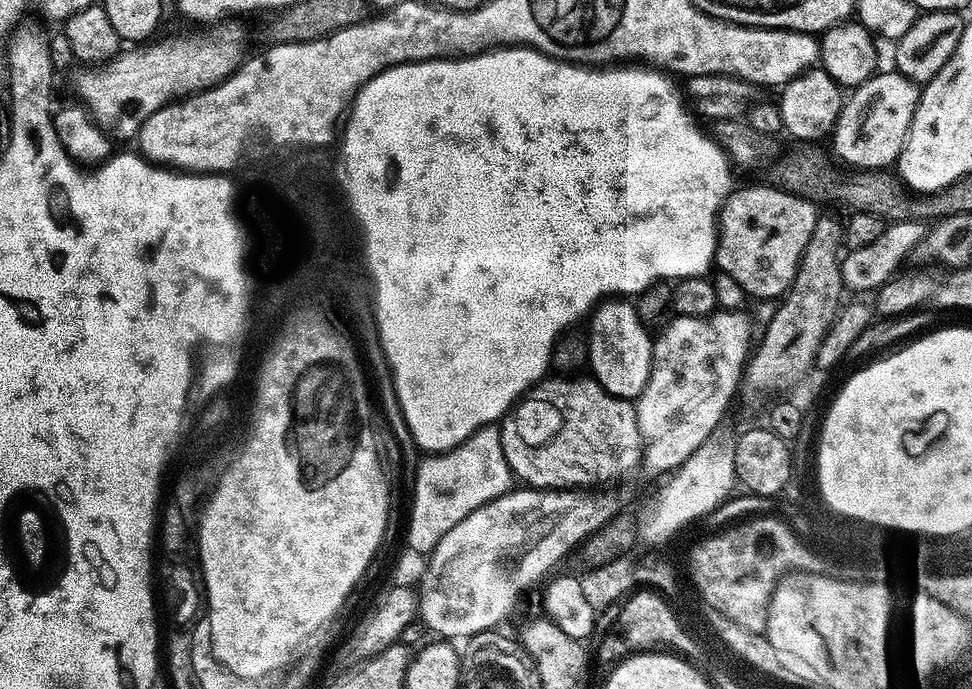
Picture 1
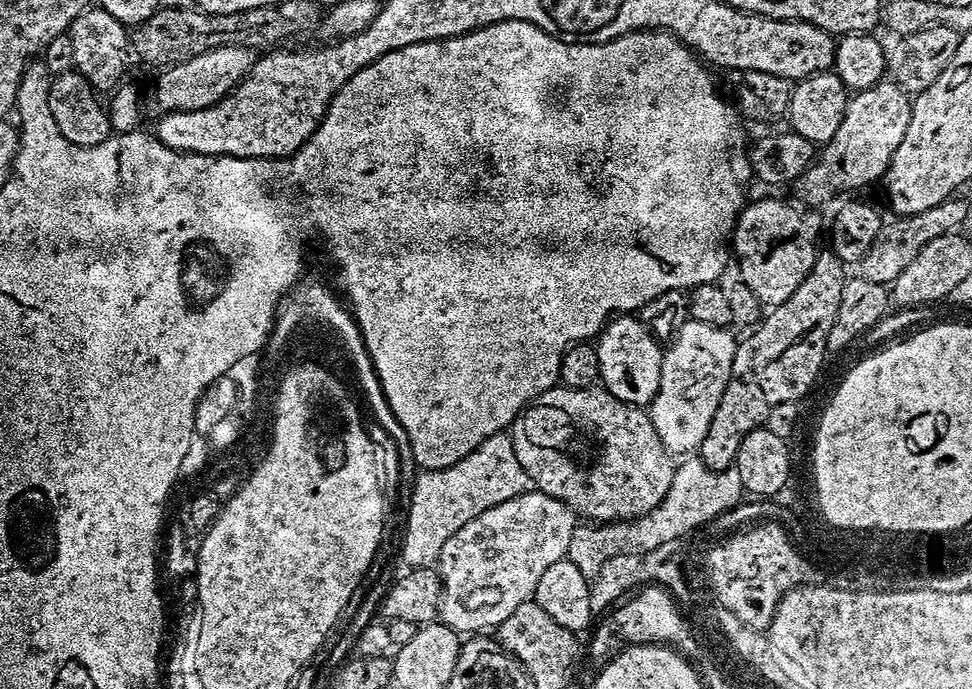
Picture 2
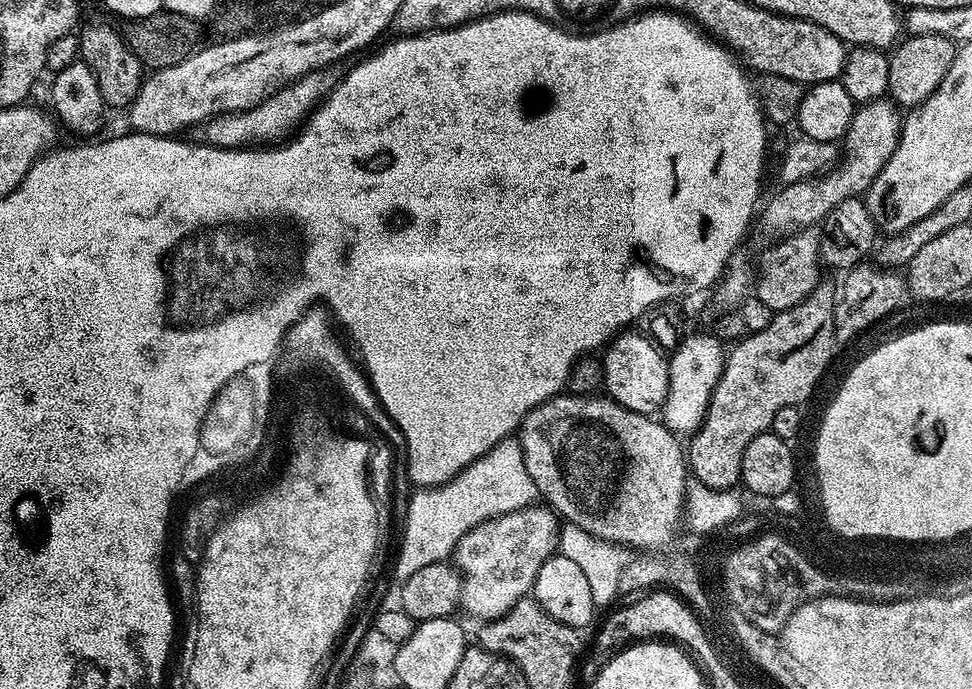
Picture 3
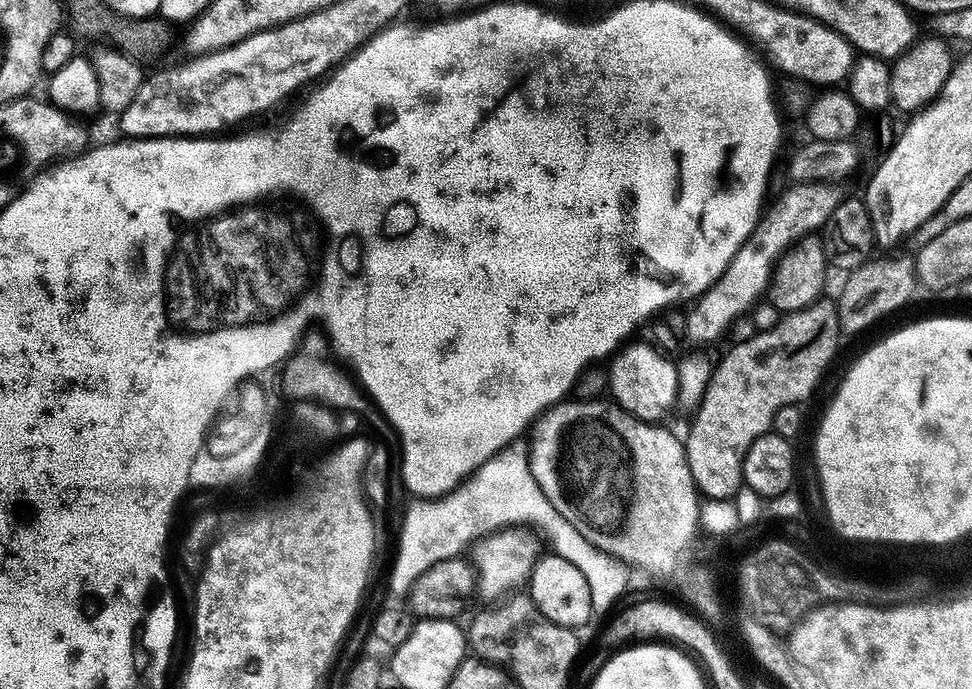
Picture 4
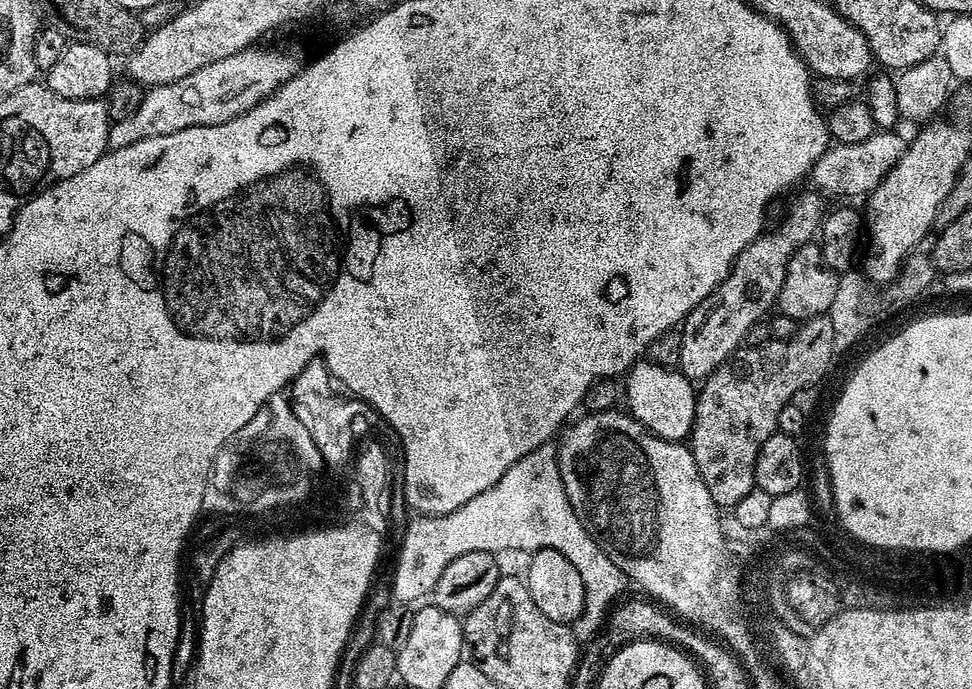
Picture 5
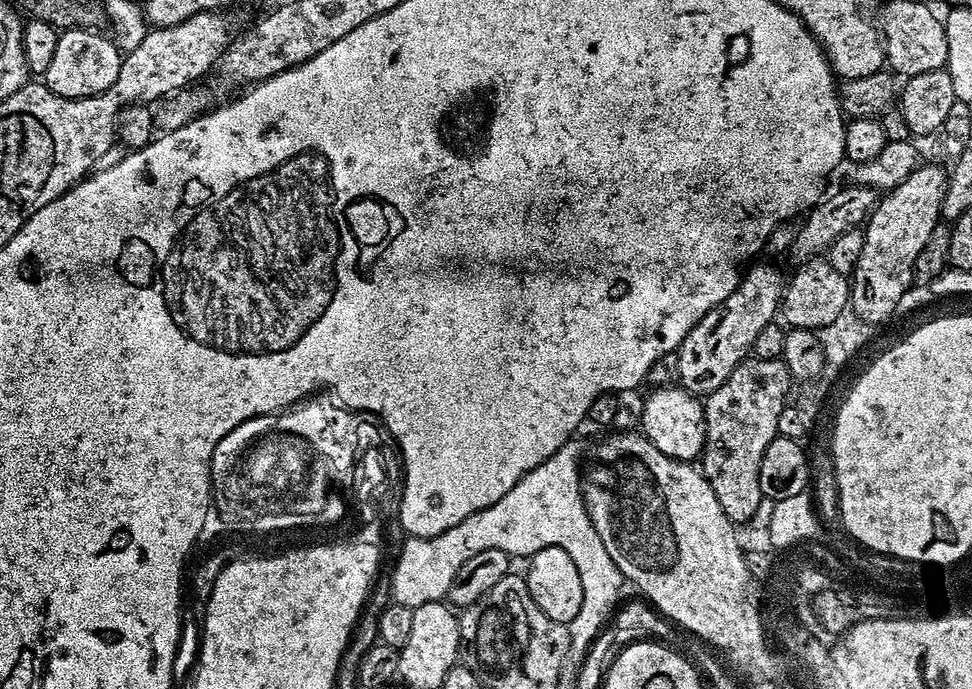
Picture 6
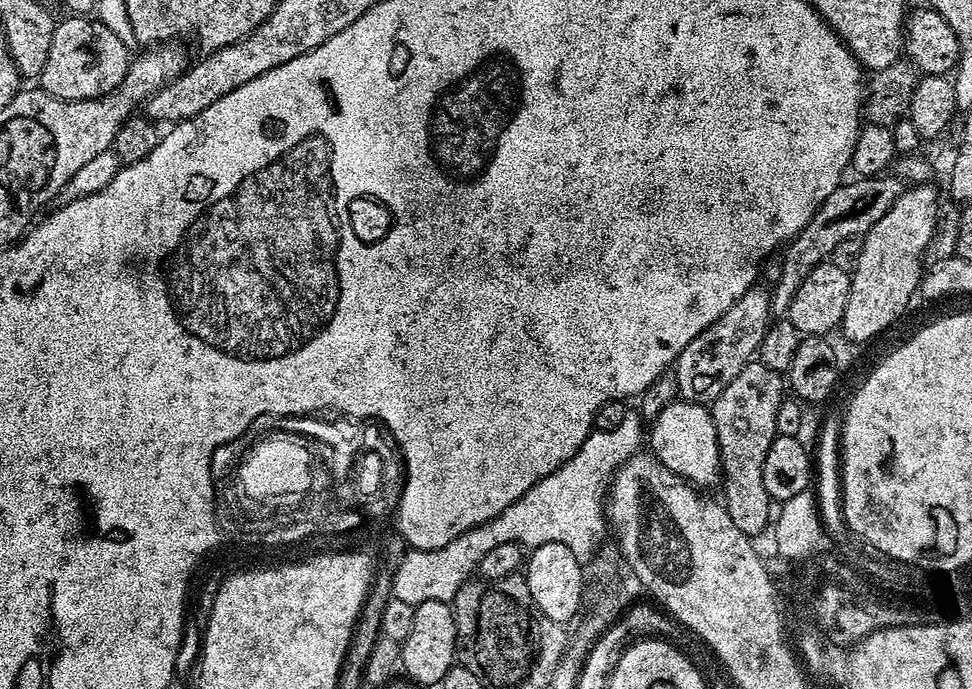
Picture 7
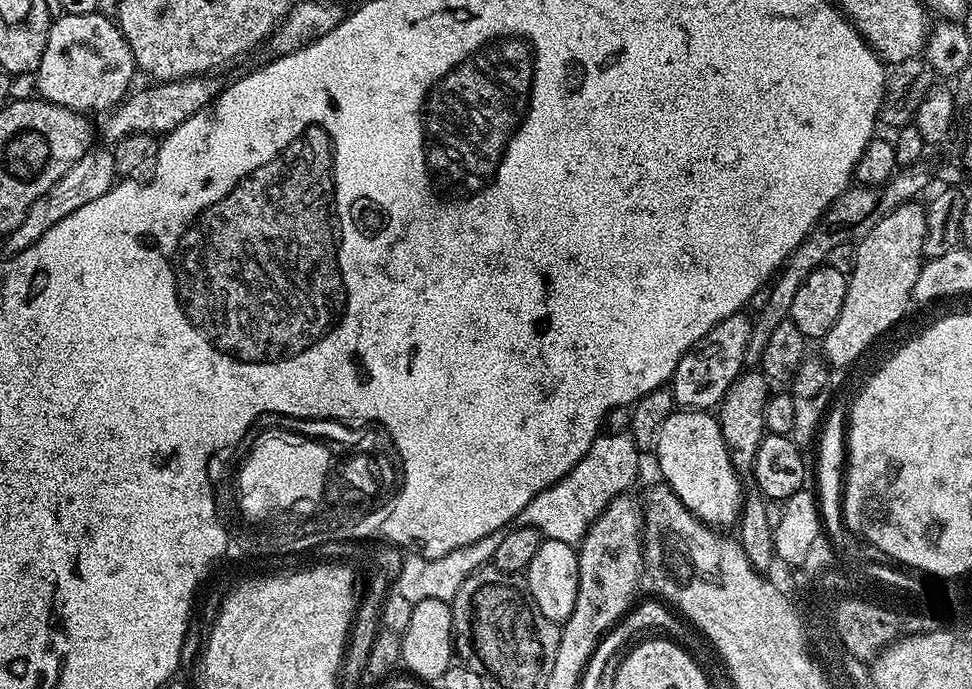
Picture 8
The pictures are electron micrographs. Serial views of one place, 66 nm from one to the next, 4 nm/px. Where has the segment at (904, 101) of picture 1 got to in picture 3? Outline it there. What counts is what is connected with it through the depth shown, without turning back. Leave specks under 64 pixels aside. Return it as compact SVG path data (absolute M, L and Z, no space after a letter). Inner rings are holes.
M891 99L871 100L857 107L847 134L842 141L842 159L823 175L811 176L806 180L783 185L768 200L758 216L760 232L768 242L783 238L801 228L811 228L825 221L840 202L863 197L878 174L890 162L890 154L900 141L902 112Z

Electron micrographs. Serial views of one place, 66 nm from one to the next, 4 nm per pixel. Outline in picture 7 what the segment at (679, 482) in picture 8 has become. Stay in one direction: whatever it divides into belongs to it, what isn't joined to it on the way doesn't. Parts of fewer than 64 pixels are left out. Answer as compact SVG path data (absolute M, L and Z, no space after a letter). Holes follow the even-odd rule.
M675 399L651 421L652 448L651 455L662 462L674 474L687 480L693 486L717 483L720 471L720 451L716 427L712 421L711 411L703 404L692 404L688 400Z

